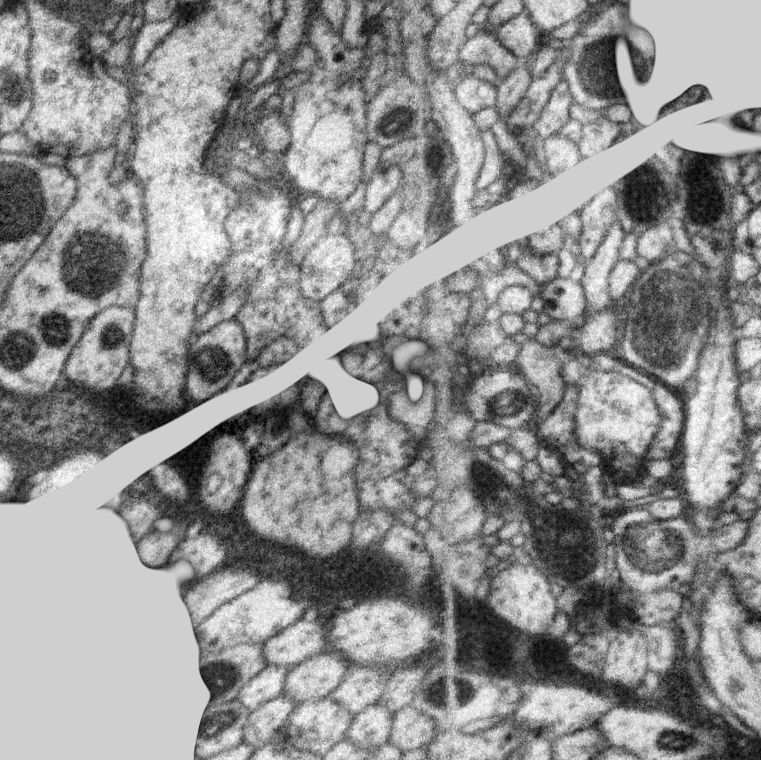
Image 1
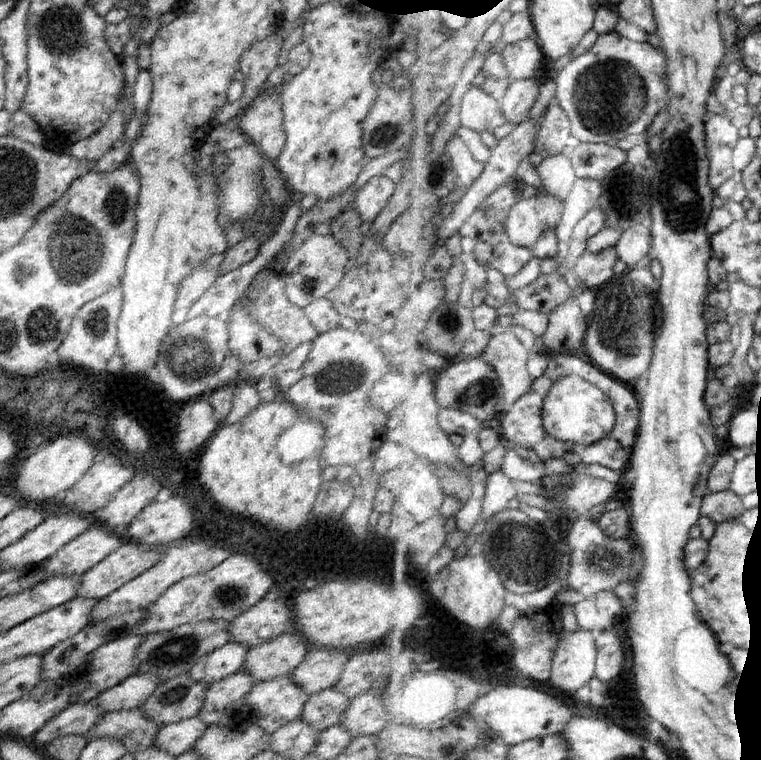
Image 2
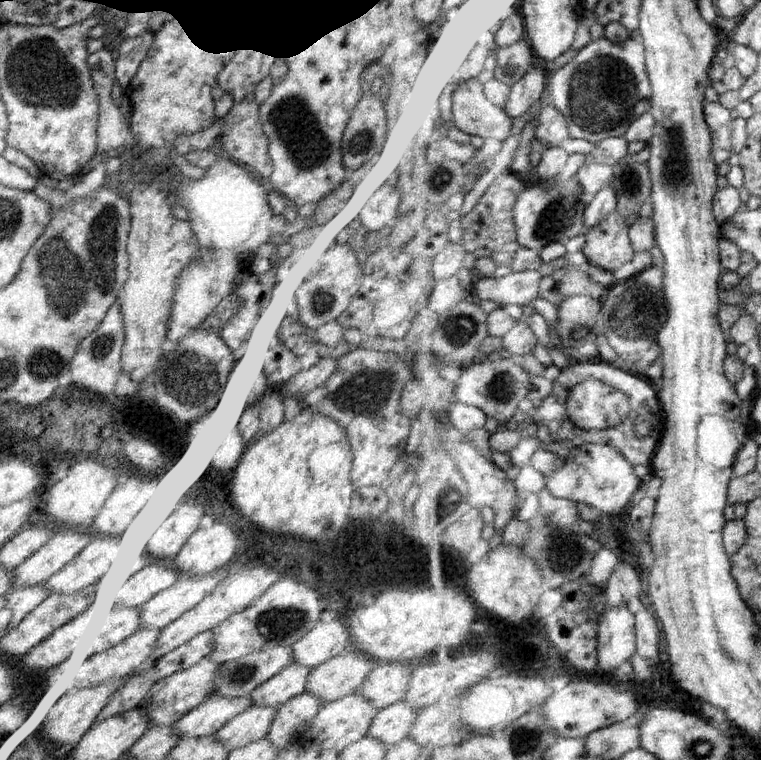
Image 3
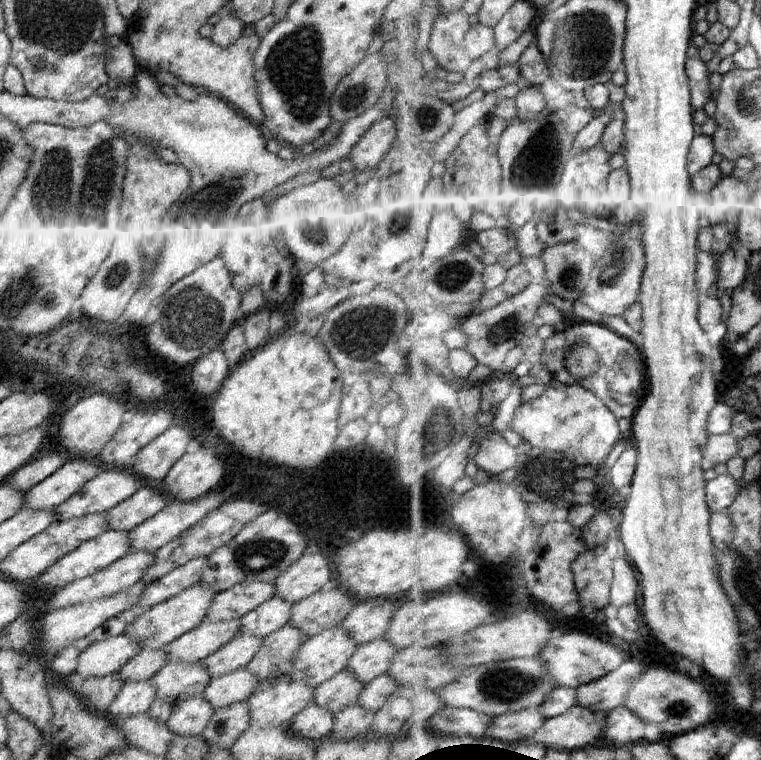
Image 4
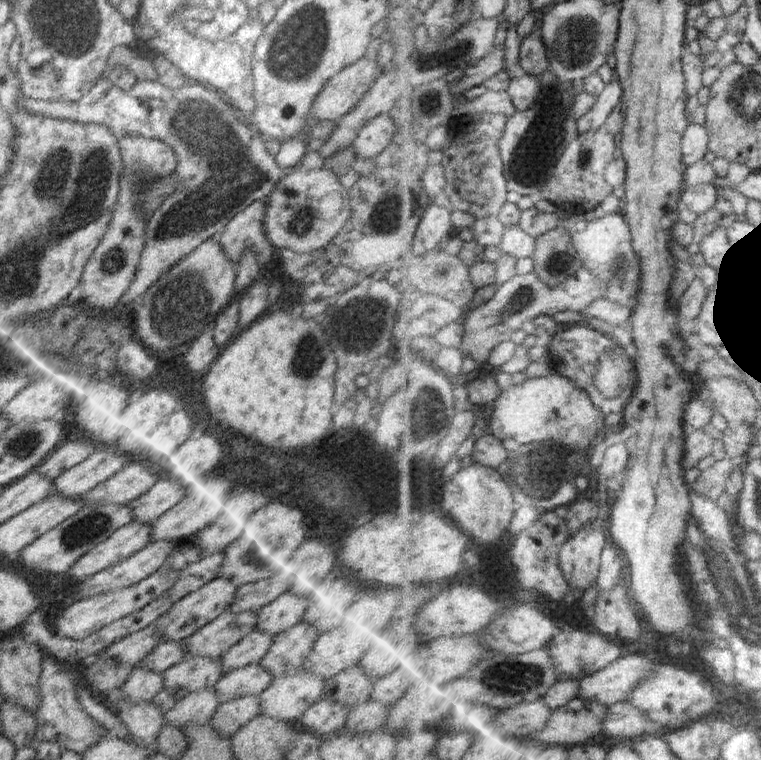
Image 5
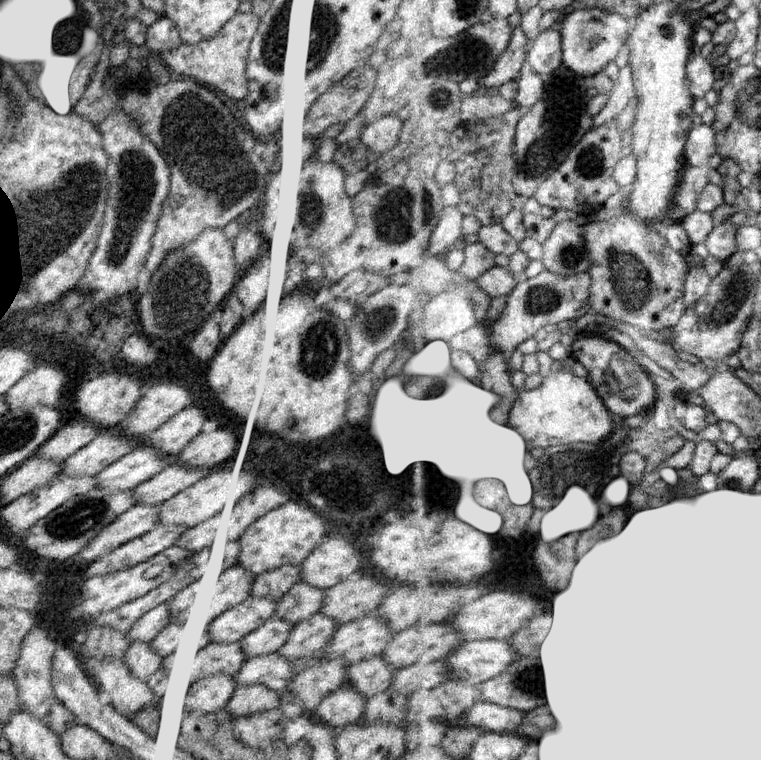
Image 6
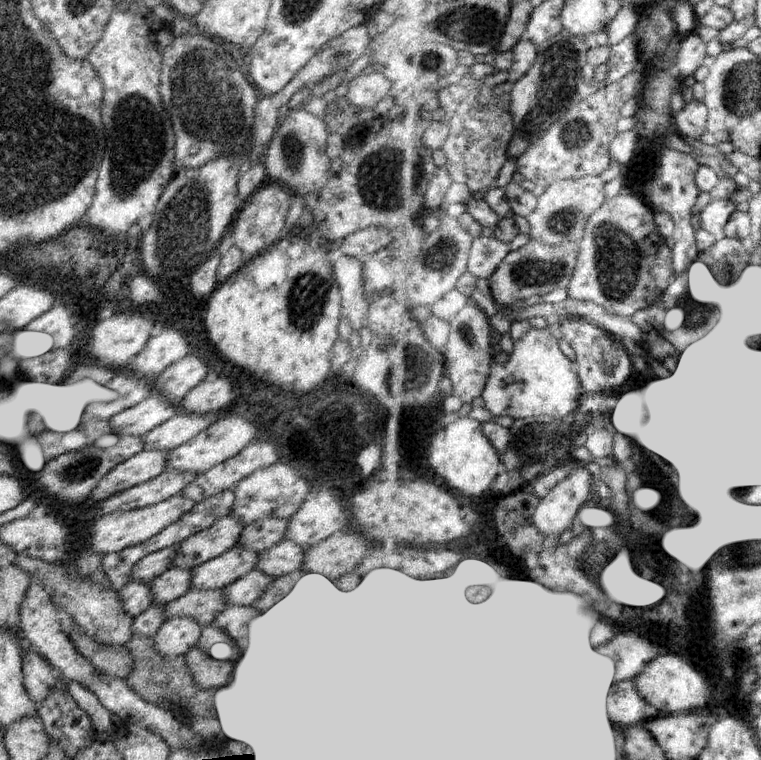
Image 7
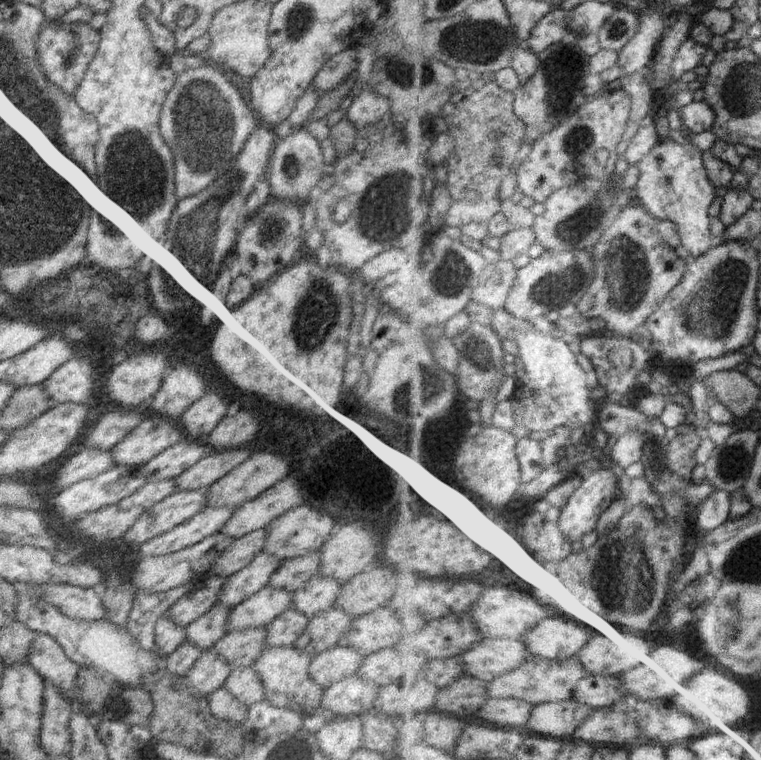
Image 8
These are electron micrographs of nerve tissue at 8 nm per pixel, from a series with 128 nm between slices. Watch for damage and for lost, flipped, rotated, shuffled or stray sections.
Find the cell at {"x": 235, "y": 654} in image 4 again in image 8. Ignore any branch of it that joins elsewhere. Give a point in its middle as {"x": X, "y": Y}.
{"x": 282, "y": 632}

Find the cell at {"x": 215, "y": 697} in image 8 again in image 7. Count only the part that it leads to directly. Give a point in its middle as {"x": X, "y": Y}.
{"x": 209, "y": 674}

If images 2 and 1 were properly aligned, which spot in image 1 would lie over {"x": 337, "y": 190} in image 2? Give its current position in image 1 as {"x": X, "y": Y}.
{"x": 343, "y": 181}

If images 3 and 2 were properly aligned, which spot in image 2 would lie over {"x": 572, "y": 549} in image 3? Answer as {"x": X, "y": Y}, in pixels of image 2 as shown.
{"x": 538, "y": 552}

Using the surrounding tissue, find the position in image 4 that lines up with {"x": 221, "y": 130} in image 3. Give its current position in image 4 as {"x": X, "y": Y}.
{"x": 218, "y": 72}

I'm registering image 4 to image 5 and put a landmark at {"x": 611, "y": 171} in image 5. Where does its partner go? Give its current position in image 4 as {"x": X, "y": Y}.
{"x": 610, "y": 176}

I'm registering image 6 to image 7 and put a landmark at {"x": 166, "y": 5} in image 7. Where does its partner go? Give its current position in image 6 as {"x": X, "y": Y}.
{"x": 147, "y": 50}

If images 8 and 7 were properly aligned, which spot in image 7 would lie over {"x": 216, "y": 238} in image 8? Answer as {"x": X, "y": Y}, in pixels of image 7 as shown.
{"x": 208, "y": 199}

